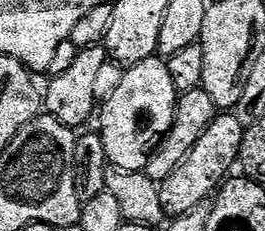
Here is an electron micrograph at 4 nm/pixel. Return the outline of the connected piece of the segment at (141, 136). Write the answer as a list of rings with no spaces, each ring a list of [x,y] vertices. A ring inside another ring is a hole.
[[[152,57],[126,68],[121,77],[121,86],[113,97],[102,100],[97,115],[100,127],[97,133],[103,139],[108,164],[130,171],[144,170],[153,154],[152,148],[147,146],[167,135],[173,125],[176,98],[173,80],[169,78],[169,69],[162,58]]]

